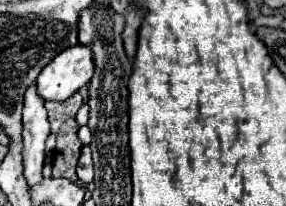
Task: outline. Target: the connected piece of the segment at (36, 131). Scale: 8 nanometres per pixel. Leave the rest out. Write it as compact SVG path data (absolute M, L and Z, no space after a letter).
M31 84L25 92L23 106L23 176L29 186L43 182L43 162L45 162L45 140L49 136L49 120Z

